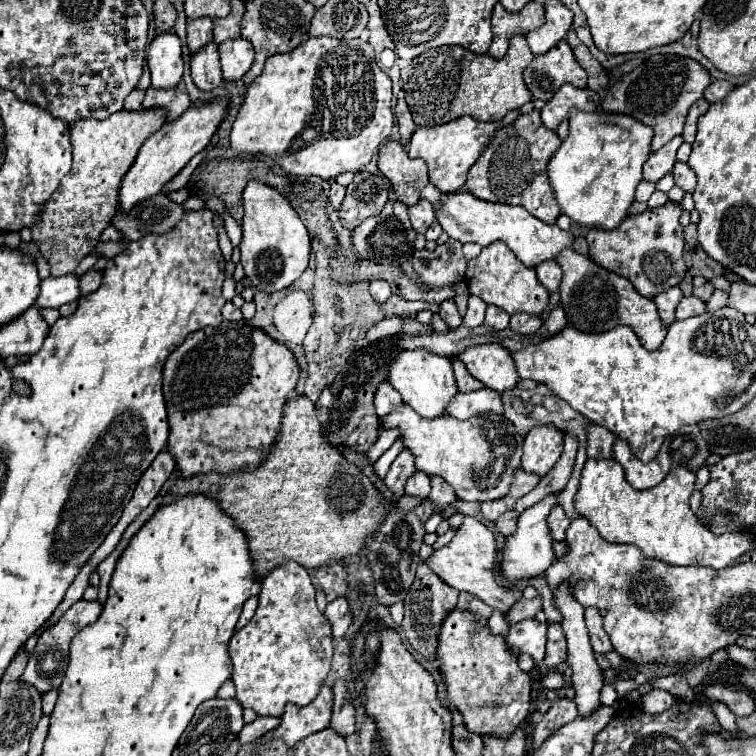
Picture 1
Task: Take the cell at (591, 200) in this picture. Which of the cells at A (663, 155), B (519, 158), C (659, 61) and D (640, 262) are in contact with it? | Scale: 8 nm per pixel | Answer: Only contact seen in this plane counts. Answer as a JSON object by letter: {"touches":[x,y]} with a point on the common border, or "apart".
{"A":{"touches":[643,165]},"B":{"touches":[549,179]},"C":{"touches":[637,120]},"D":{"touches":[610,228]}}

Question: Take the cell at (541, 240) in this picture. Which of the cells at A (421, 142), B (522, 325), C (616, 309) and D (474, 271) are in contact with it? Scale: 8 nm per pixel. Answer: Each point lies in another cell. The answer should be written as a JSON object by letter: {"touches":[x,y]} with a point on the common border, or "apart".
{"A":{"touches":[452,192]},"B":"apart","C":{"touches":[560,250]},"D":{"touches":[511,252]}}

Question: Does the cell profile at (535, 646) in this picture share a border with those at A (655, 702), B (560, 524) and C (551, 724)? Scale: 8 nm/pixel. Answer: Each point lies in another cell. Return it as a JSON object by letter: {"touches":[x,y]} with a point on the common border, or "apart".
{"A":"apart","B":"apart","C":"apart"}

